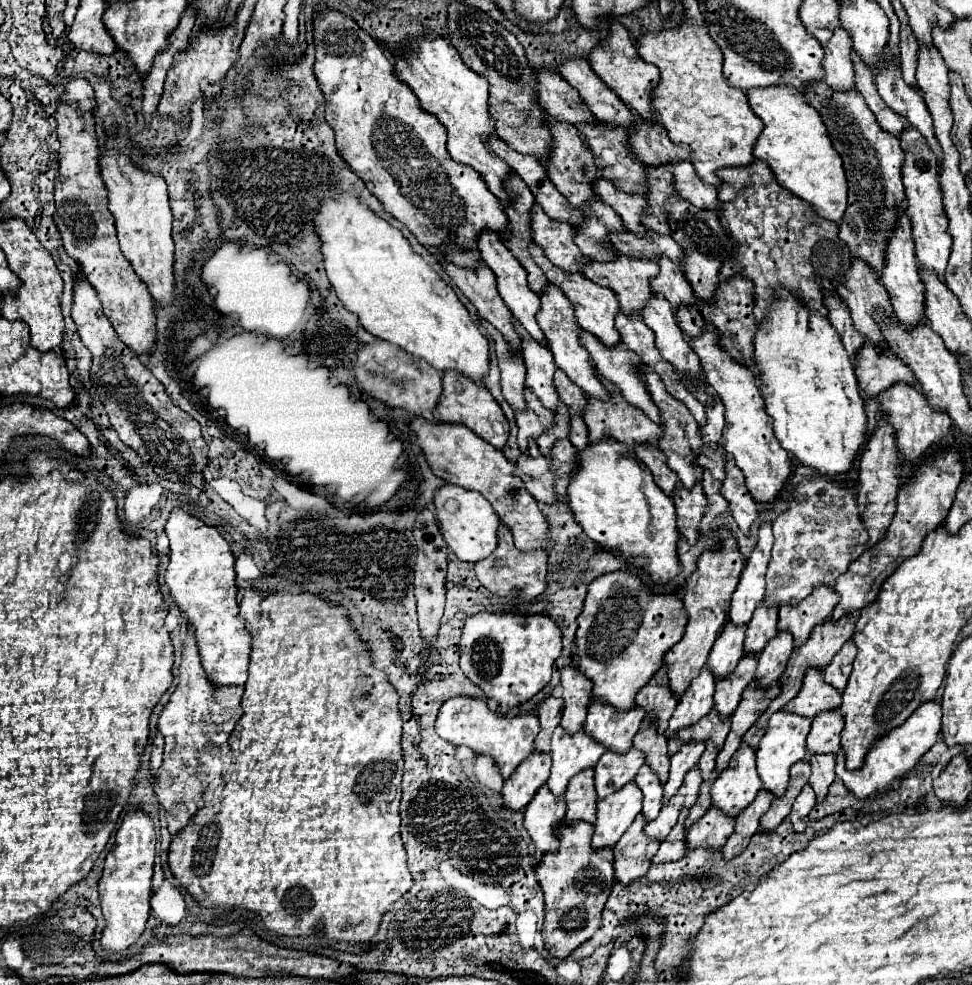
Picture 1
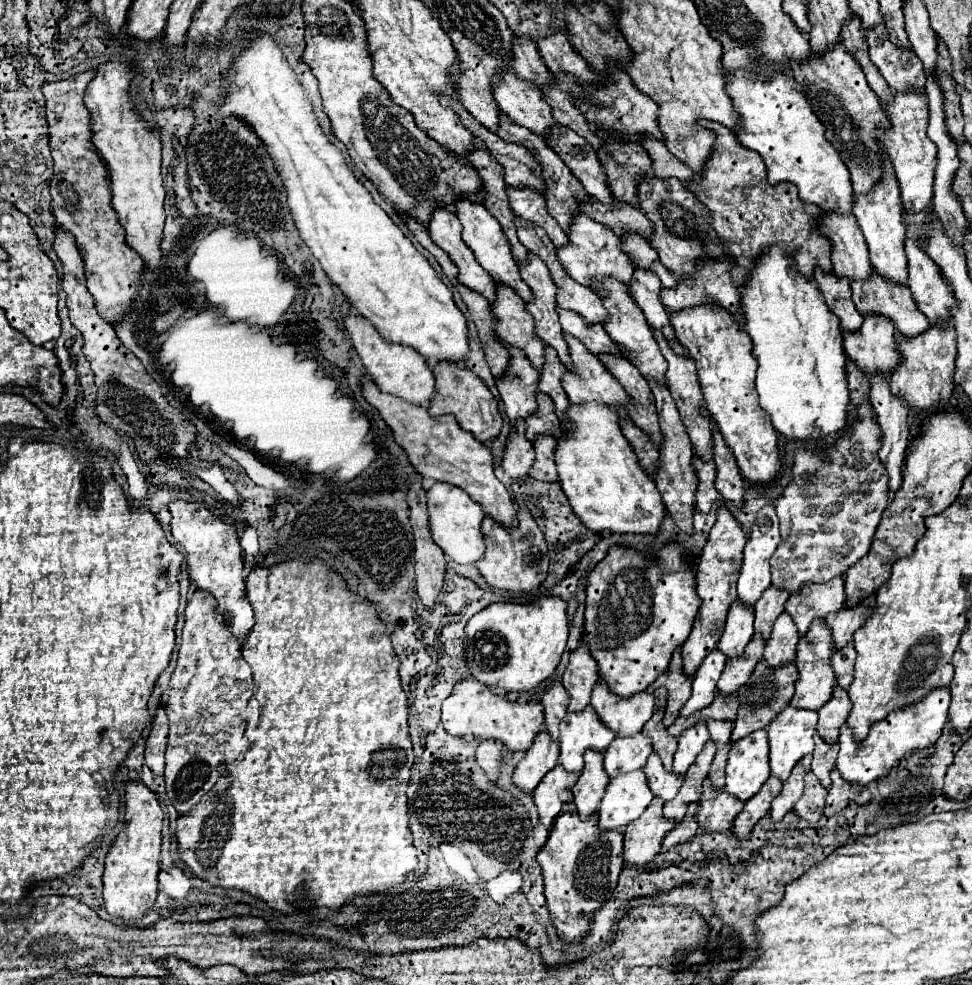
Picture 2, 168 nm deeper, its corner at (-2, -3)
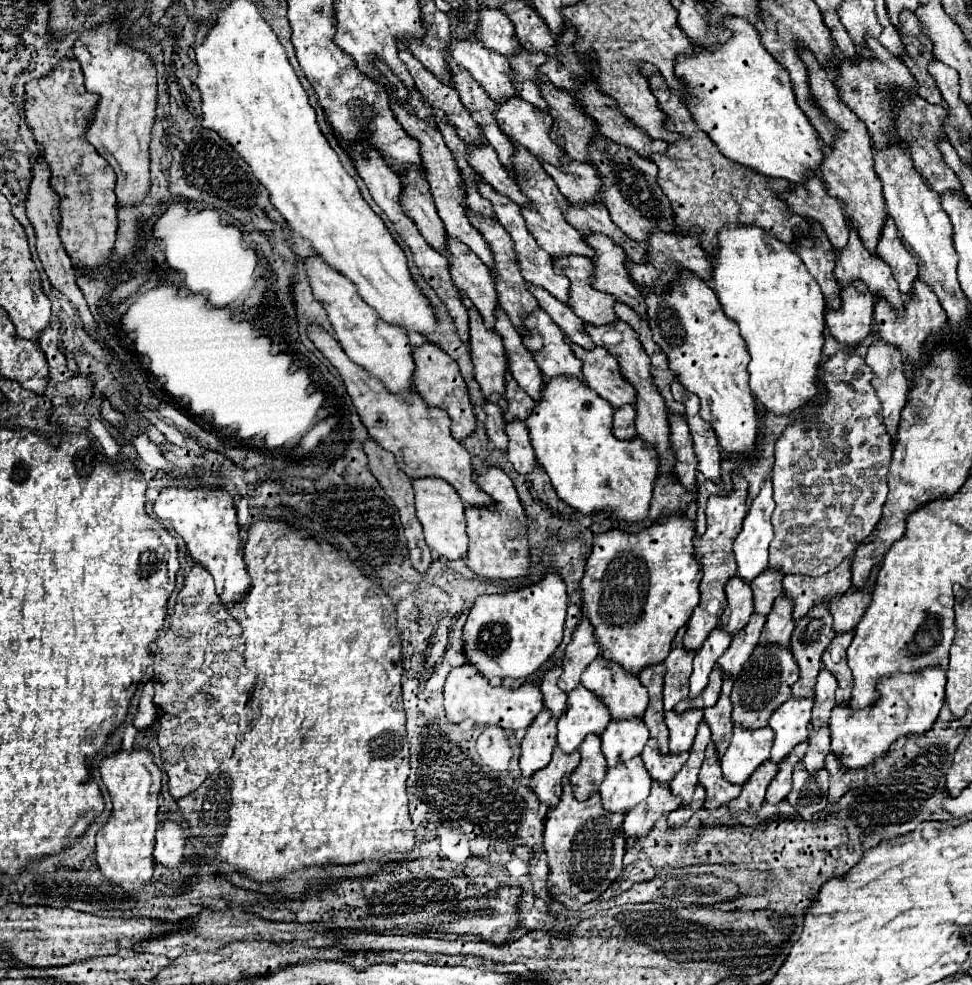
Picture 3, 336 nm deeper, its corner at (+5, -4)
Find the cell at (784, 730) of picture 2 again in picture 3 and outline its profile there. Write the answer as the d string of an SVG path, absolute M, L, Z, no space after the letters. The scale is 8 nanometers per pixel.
M789 699L779 709L775 709L769 719L769 727L775 733L769 757L771 763L779 765L795 745L807 741L811 707L813 699Z

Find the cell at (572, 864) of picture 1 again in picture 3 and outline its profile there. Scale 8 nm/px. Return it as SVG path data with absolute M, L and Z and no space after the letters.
M563 779L563 795L559 805L547 813L543 845L549 863L549 897L565 905L569 911L579 911L583 905L595 901L603 895L603 891L619 877L621 873L621 859L625 855L625 837L623 837L623 813L607 813L601 807L599 793L591 795L587 801L577 801L571 793L569 779Z

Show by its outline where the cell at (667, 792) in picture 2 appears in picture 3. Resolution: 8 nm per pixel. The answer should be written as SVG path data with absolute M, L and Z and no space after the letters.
M649 739L647 745L645 745L645 749L643 749L643 753L641 753L641 759L643 759L645 769L651 775L651 779L663 785L663 783L669 783L679 773L679 769L687 761L689 753L681 753L681 755L661 755L657 751L659 749L657 749L655 741Z

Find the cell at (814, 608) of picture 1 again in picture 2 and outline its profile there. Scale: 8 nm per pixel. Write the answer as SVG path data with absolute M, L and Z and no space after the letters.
M836 576L826 584L804 584L798 592L790 594L786 612L792 616L800 634L806 634L814 618L824 618L846 606L844 578Z

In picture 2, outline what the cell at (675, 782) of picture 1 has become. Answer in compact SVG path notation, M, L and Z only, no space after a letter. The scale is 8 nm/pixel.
M700 720L692 728L684 730L678 736L678 750L674 754L674 772L684 774L688 770L688 766L694 764L696 756L702 752L708 738L710 736L708 736L708 728L706 728L704 720Z

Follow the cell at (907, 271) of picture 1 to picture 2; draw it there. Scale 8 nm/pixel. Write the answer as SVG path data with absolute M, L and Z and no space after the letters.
M892 164L882 166L882 184L878 184L874 192L868 192L866 196L854 196L854 202L852 202L852 214L858 218L858 224L864 232L874 270L898 284L906 284L908 280L908 264L904 254L906 226L902 224L902 210L904 206L900 202L900 188L898 188L898 180L894 176Z

